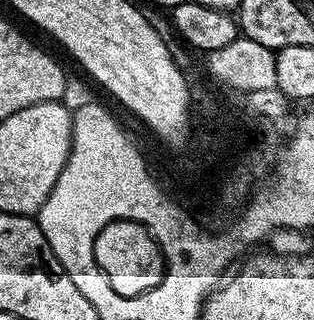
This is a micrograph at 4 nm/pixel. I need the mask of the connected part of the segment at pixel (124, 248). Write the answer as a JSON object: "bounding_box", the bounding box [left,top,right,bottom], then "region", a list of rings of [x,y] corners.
{"bounding_box":[89,215,168,297],"region":[[[113,215],[98,223],[92,242],[89,242],[89,252],[98,271],[106,275],[109,287],[114,287],[120,297],[137,297],[158,287],[168,270],[166,257],[162,255],[158,242],[156,231],[149,221],[139,221],[135,215]]]}

